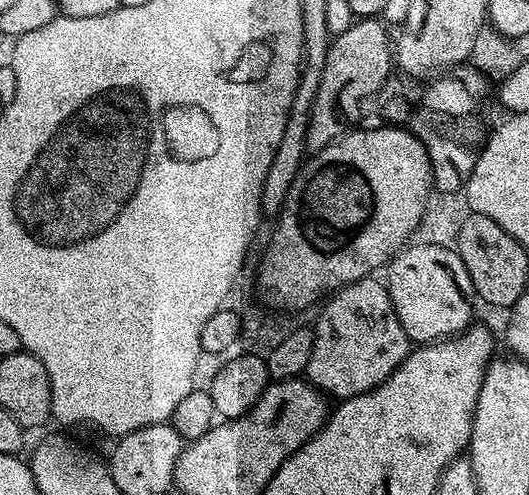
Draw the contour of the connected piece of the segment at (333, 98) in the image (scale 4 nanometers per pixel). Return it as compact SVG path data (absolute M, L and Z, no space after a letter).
M372 16L359 18L349 32L332 37L321 84L317 96L311 101L311 119L307 125L308 151L318 152L339 141L360 121L365 107L389 82L393 71L393 38L387 35L387 31L388 27L378 17Z

